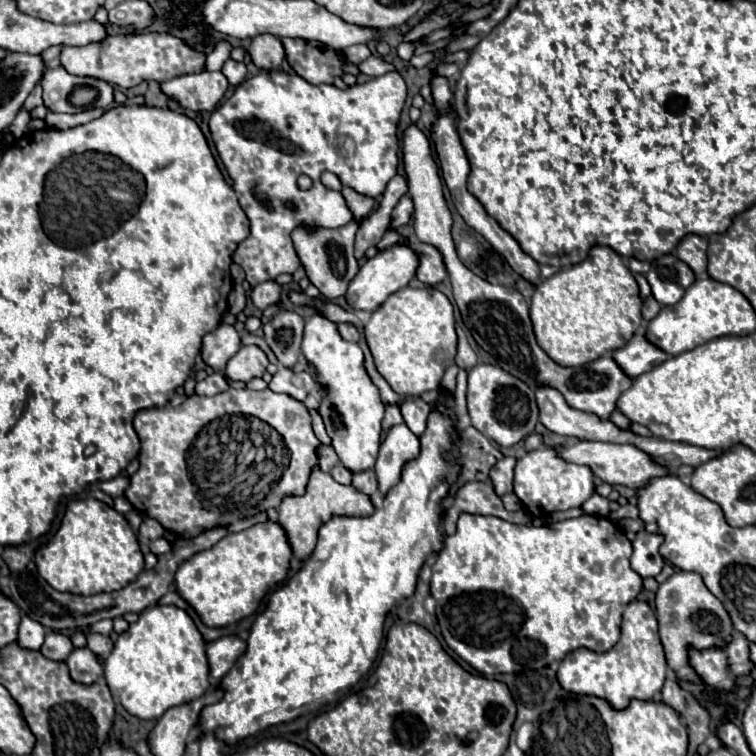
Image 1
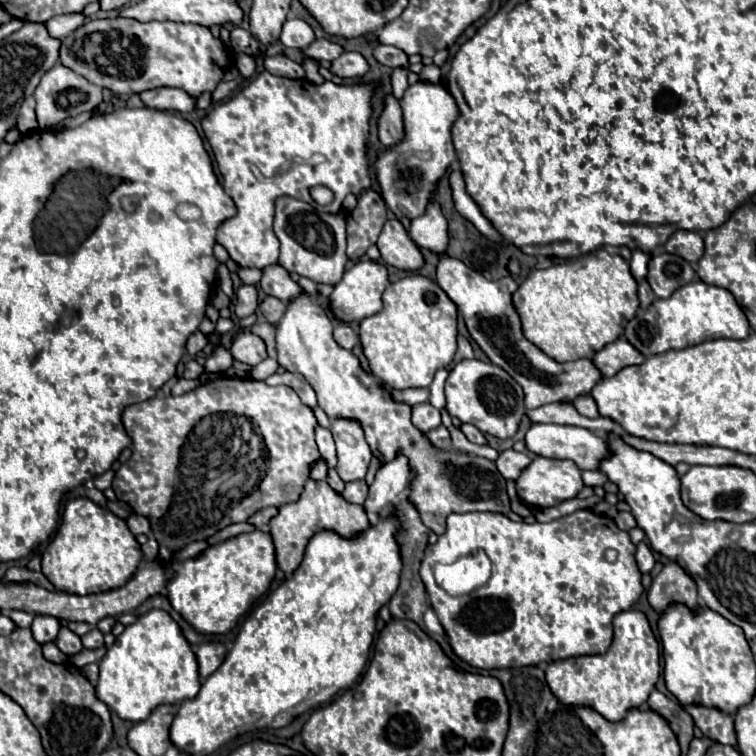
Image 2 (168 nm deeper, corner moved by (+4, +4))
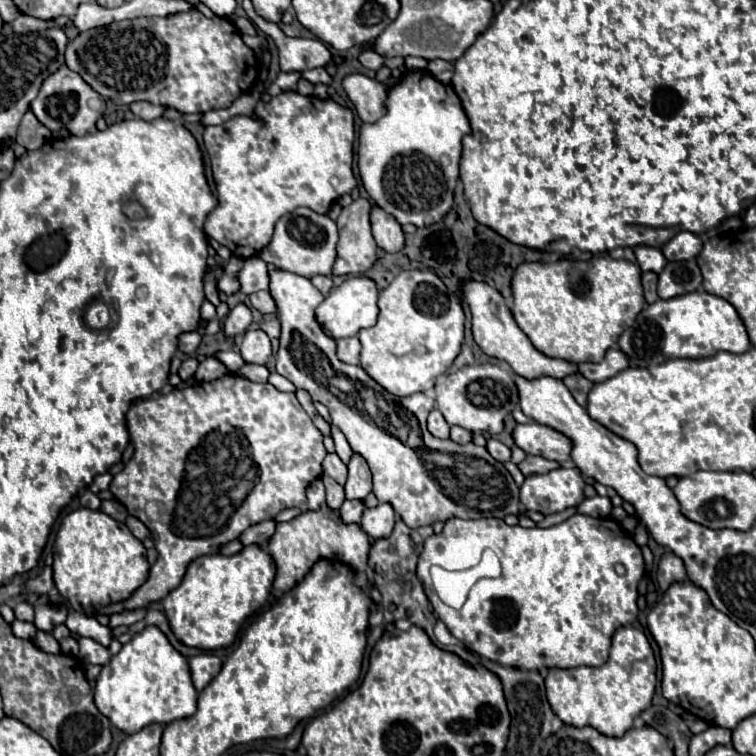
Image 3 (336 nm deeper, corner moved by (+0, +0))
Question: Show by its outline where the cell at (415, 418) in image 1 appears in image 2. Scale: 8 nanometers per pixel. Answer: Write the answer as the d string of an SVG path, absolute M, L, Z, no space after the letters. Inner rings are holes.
M422 402L422 404L416 404L412 408L412 422L418 426L418 430L422 432L428 432L428 430L434 430L438 428L442 422L440 422L440 410L434 408L430 402Z

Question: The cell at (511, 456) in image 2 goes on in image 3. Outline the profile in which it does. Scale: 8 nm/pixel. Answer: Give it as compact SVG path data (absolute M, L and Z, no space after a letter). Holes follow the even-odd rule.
M526 456L520 464L518 464L520 472L524 476L530 476L530 474L546 474L548 470L554 470L558 468L558 462L550 462L542 456Z

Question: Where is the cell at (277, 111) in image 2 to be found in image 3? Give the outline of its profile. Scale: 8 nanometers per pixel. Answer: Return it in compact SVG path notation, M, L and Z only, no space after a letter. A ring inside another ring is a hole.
M288 90L280 92L268 102L258 102L254 114L256 120L248 116L234 116L220 126L204 128L204 146L210 154L212 174L218 190L218 208L208 214L204 230L210 238L218 240L242 260L258 256L270 244L274 224L280 216L298 206L326 214L342 194L350 194L358 186L358 180L352 172L356 132L354 112L350 108L336 104L330 98L322 100Z

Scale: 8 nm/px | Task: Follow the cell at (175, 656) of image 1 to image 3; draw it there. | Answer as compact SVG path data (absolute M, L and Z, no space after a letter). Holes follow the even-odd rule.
M146 626L112 660L102 666L96 680L94 702L110 722L126 734L134 734L152 722L168 724L196 712L198 692L192 684L188 660L170 644L158 626Z

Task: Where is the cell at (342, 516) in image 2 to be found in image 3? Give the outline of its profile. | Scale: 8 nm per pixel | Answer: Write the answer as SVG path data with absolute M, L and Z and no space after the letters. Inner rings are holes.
M320 506L318 510L306 510L290 522L280 522L274 536L270 538L270 554L276 562L276 580L274 588L286 592L292 590L320 558L342 560L352 566L356 572L366 570L370 550L370 536L362 530L360 524L346 524L338 510Z

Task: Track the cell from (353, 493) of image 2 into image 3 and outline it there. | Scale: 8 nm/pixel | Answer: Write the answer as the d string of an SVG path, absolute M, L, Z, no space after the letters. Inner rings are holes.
M346 500L340 506L340 516L344 522L358 522L364 512L364 502L362 500Z

